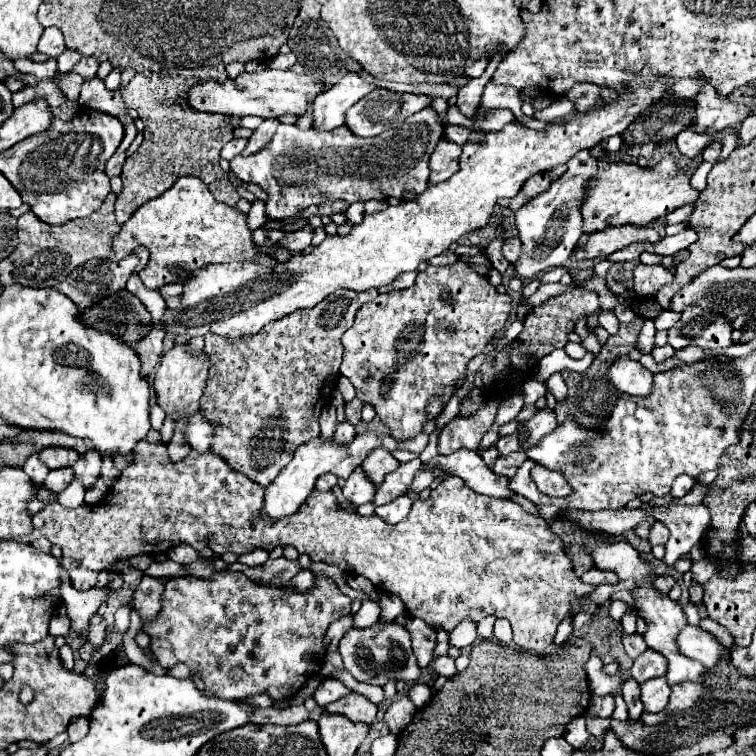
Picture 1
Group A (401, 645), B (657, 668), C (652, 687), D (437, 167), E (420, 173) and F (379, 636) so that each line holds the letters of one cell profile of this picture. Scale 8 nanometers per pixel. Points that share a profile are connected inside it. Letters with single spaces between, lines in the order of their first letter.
A F
B
C
D
E

